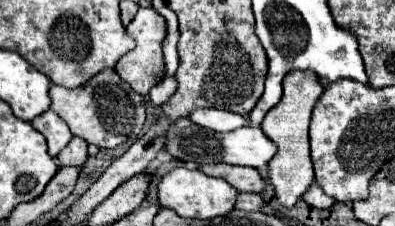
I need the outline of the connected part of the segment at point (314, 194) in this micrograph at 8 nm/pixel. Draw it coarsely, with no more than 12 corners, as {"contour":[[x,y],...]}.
{"contour":[[312,184],[302,198],[314,208],[330,208],[334,200]]}

